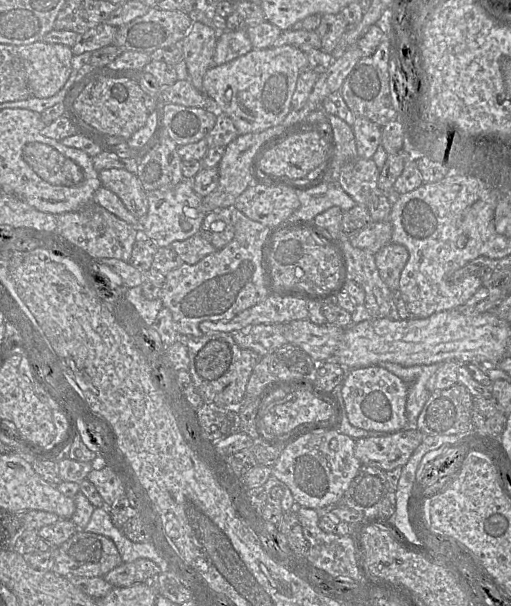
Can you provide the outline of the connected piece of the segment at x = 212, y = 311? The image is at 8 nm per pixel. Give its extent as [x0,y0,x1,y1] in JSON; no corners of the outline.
[160,207,271,338]

